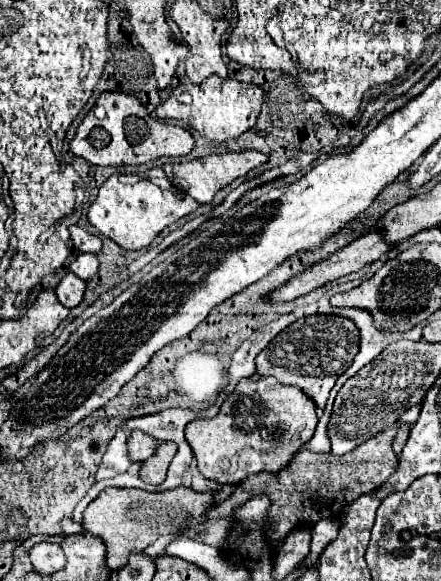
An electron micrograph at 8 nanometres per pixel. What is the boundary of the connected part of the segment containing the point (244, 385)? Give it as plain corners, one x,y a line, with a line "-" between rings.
241,379
213,419
197,419
185,427
197,467
205,479
237,485
253,473
285,469
317,427
313,401
295,387
281,387
277,379

